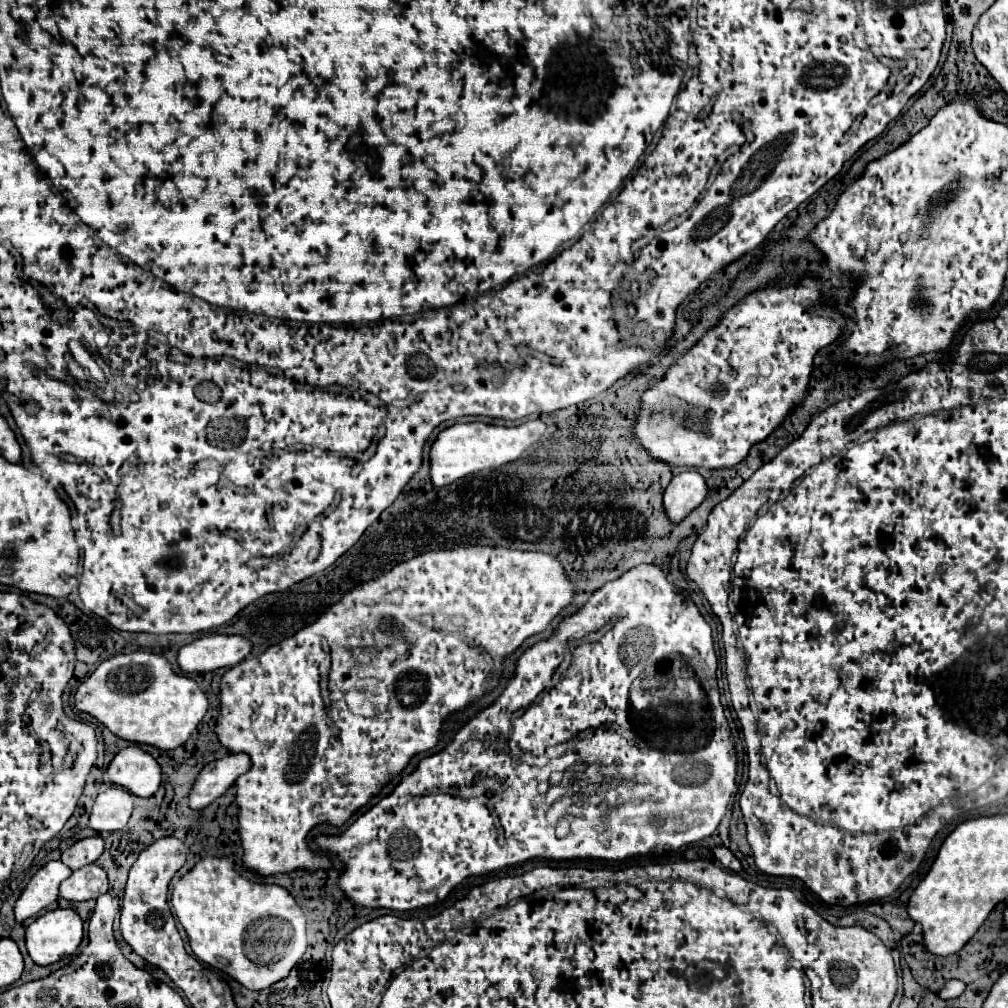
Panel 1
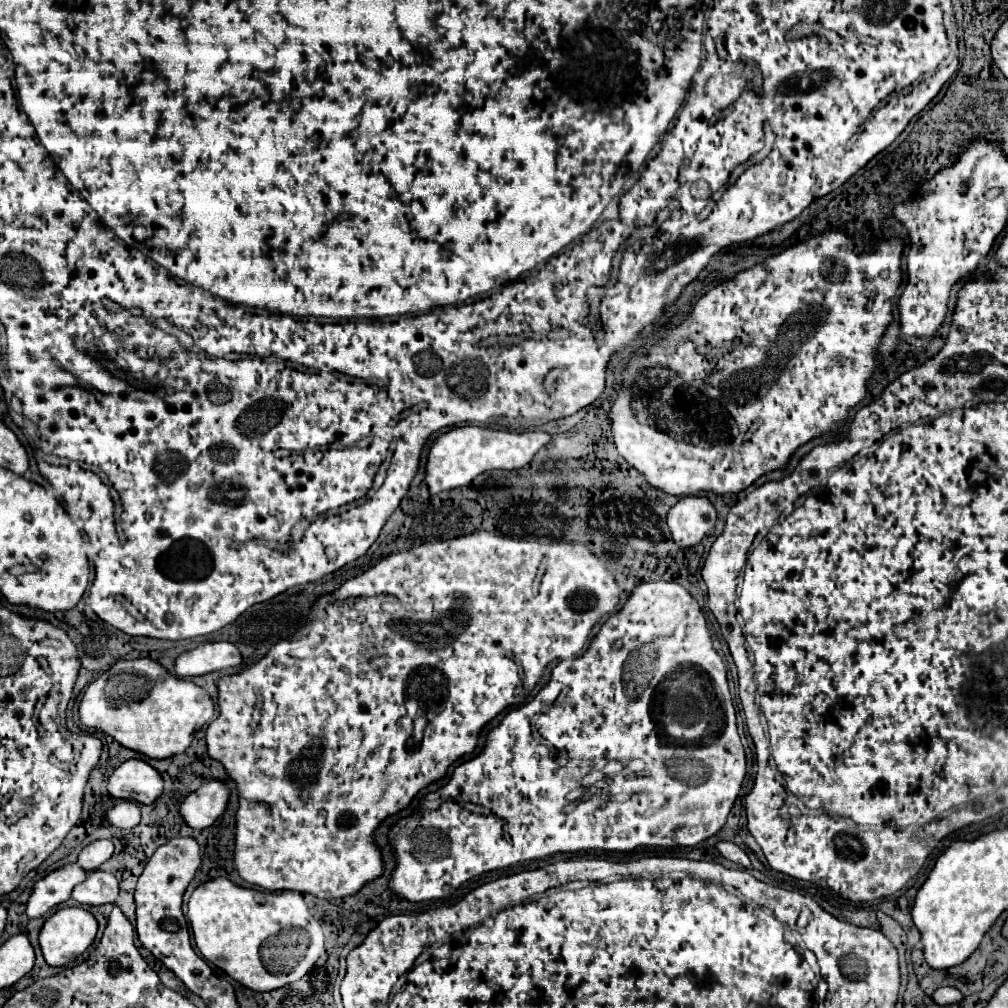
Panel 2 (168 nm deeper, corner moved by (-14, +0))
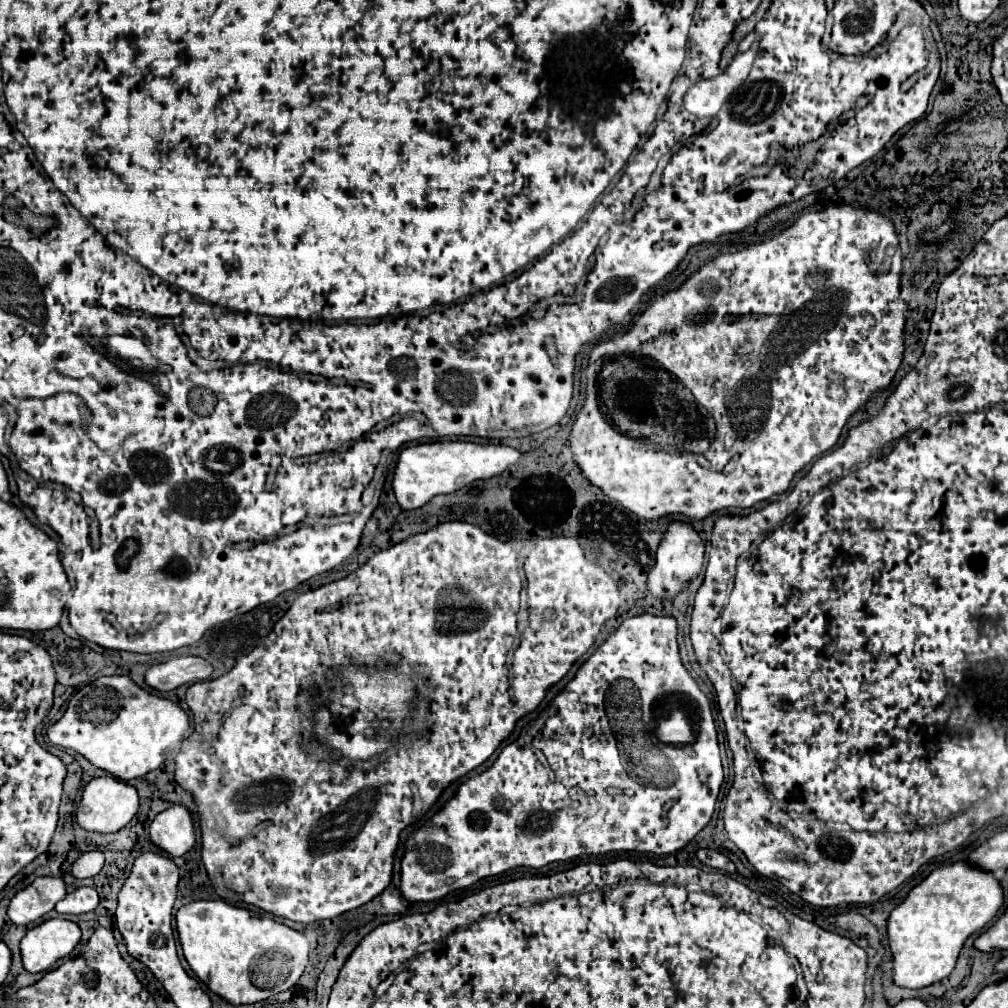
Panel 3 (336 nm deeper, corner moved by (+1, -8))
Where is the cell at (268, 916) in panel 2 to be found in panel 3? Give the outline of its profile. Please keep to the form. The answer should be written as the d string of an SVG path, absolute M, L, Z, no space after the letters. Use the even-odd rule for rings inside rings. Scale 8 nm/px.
M199 900L177 912L177 932L183 956L195 976L229 1004L253 1004L289 990L307 966L307 938L269 914L251 916L223 900Z

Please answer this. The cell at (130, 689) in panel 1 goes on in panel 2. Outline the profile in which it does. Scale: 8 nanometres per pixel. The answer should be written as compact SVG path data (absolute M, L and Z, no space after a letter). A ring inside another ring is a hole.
M152 658L118 660L86 688L80 702L82 724L110 734L122 746L148 758L182 754L212 716L214 702L202 686L170 674Z

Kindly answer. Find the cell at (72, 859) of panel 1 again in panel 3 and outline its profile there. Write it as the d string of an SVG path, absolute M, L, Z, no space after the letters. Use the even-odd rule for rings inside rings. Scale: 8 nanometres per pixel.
M99 850L85 852L85 854L81 854L75 860L75 864L73 864L73 876L75 878L93 878L93 876L97 876L101 872L103 862L105 862L103 852L99 852Z

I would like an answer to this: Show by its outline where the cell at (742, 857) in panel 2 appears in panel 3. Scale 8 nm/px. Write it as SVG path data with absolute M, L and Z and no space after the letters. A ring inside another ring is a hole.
M699 850L697 858L703 864L707 864L707 866L711 866L715 870L723 870L727 874L735 874L735 864L731 862L731 858L721 854L721 852L717 852L717 850Z

